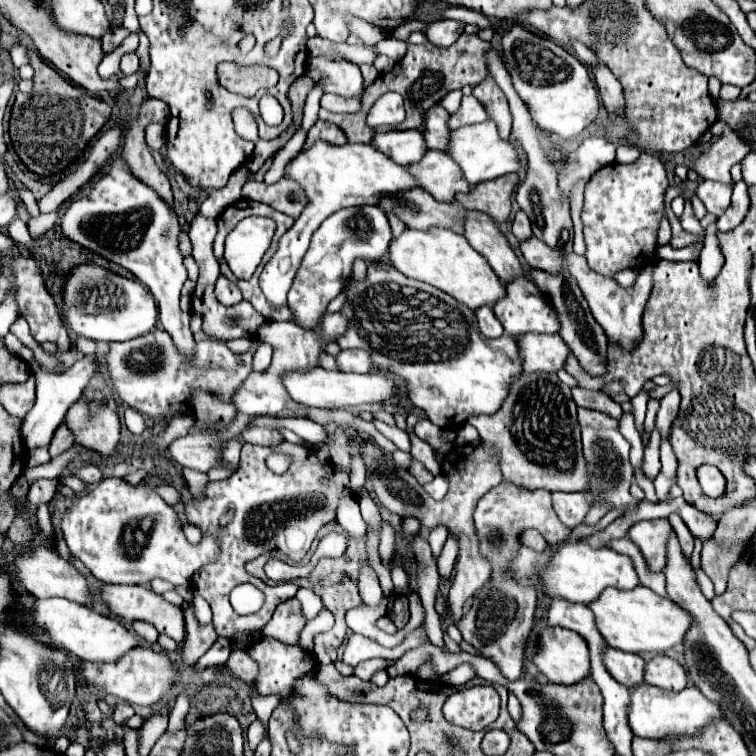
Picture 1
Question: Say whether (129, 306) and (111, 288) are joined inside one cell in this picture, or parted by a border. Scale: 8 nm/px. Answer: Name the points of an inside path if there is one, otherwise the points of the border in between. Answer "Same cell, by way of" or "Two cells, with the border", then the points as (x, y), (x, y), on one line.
Same cell, by way of (131, 290), (115, 280)

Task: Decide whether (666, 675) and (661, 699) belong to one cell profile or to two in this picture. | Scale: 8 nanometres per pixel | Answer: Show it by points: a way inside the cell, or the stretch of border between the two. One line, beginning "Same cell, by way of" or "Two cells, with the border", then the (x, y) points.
Two cells, with the border (645, 683), (671, 692), (681, 692), (681, 690), (690, 685)

